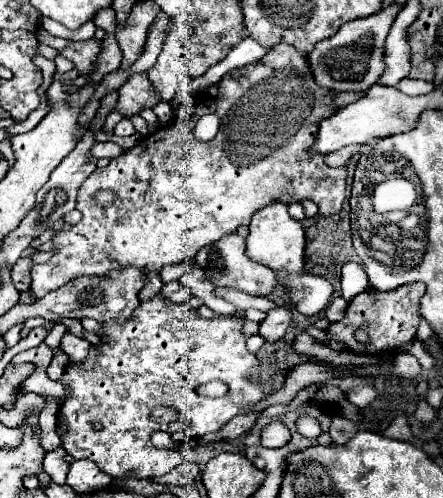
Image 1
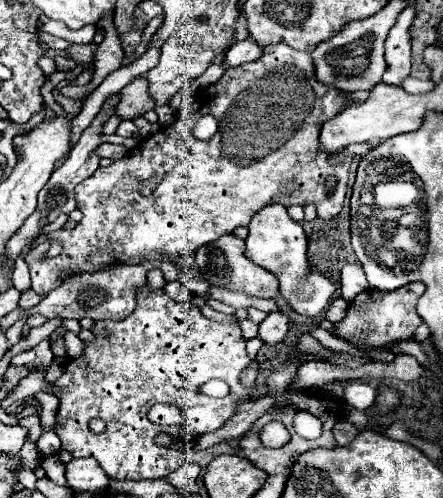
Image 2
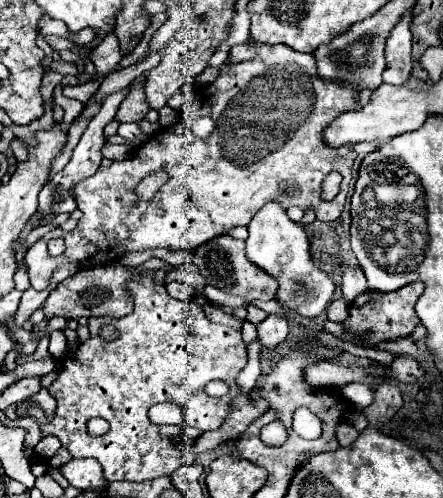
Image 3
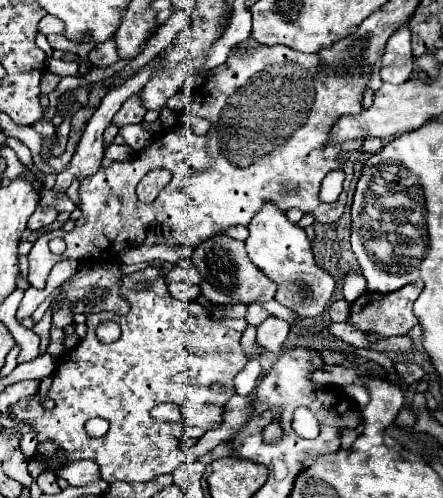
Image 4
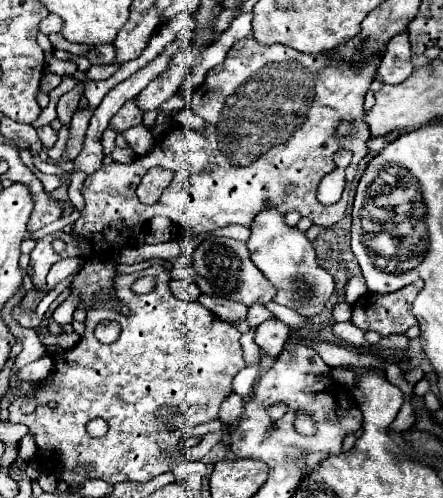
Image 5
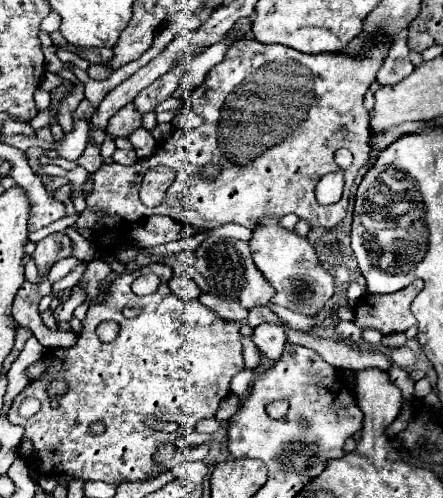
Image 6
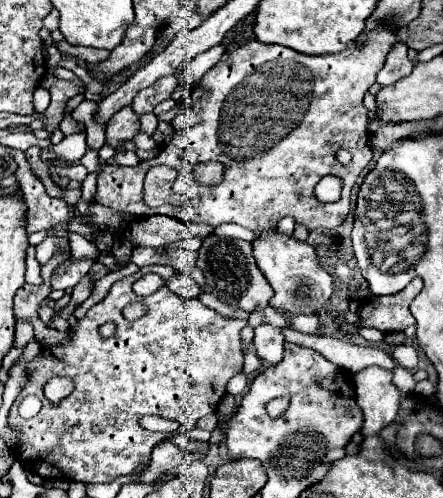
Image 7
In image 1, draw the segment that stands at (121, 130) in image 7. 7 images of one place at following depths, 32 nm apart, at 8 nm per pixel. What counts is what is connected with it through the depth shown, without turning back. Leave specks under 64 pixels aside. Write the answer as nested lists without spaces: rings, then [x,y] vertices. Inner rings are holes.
[[[136,72],[118,90],[116,110],[120,110],[122,116],[130,116],[130,114],[138,114],[144,108],[152,108],[158,102],[160,98],[146,72]]]

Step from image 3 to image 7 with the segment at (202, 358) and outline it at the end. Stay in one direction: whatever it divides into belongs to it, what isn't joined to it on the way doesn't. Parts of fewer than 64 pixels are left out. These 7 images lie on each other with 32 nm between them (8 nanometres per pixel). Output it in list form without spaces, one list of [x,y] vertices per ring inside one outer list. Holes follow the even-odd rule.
[[[144,266],[136,274],[126,276],[112,284],[110,294],[92,306],[82,320],[78,320],[78,326],[70,330],[72,342],[68,346],[48,346],[42,348],[42,354],[28,364],[28,370],[36,370],[28,376],[26,386],[22,388],[20,396],[10,408],[8,424],[12,428],[20,428],[20,440],[18,440],[18,458],[36,474],[42,478],[64,478],[64,480],[80,480],[80,482],[112,482],[120,476],[132,476],[132,474],[144,474],[150,466],[150,454],[154,446],[158,446],[164,440],[172,440],[174,434],[164,432],[150,432],[142,428],[140,418],[146,414],[156,414],[160,418],[176,420],[180,424],[178,432],[190,432],[196,422],[208,414],[214,414],[218,408],[218,402],[226,396],[226,384],[232,376],[236,376],[244,366],[244,354],[240,348],[240,330],[248,324],[246,320],[230,320],[222,318],[208,306],[204,306],[200,300],[180,300],[174,292],[168,290],[168,286],[158,288],[150,296],[136,296],[132,292],[132,284],[142,278],[144,274],[154,272],[162,276],[164,281],[174,275],[172,266]],[[128,304],[144,304],[148,312],[130,322],[122,316],[122,308]],[[104,322],[116,324],[116,336],[102,340],[98,334],[98,326]],[[64,376],[72,378],[74,390],[70,396],[60,400],[56,406],[44,396],[44,386],[50,378]],[[34,394],[42,400],[42,410],[36,418],[22,418],[18,414],[18,406],[24,396]]]

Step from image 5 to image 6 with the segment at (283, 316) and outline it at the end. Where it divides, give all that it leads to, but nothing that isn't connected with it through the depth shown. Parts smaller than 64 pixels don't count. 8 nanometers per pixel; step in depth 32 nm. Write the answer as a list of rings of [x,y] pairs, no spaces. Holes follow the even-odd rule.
[[[268,304],[268,308],[278,314],[278,318],[288,326],[288,328],[294,328],[294,330],[310,330],[314,326],[314,318],[310,316],[302,316],[302,314],[296,314],[284,306],[276,306],[276,304]]]

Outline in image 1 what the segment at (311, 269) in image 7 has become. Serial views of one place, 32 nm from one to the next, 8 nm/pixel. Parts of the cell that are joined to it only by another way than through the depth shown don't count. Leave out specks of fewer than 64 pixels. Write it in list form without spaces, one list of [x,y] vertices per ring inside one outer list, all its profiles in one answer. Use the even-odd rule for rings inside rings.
[[[270,202],[266,208],[258,210],[250,222],[250,234],[246,238],[246,252],[254,260],[272,266],[274,272],[280,272],[280,282],[290,290],[290,300],[302,314],[318,314],[328,306],[332,296],[332,286],[328,280],[320,276],[306,276],[302,274],[304,268],[304,230],[302,224],[288,214],[288,206],[284,202]]]

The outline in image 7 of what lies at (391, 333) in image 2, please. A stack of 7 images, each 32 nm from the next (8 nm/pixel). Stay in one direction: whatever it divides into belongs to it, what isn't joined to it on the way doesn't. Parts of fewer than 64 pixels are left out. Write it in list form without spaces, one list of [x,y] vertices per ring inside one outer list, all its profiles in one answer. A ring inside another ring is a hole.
[[[412,280],[402,292],[390,296],[368,296],[360,302],[360,326],[376,328],[384,334],[404,332],[408,326],[416,324],[410,302],[420,294],[422,280]]]

